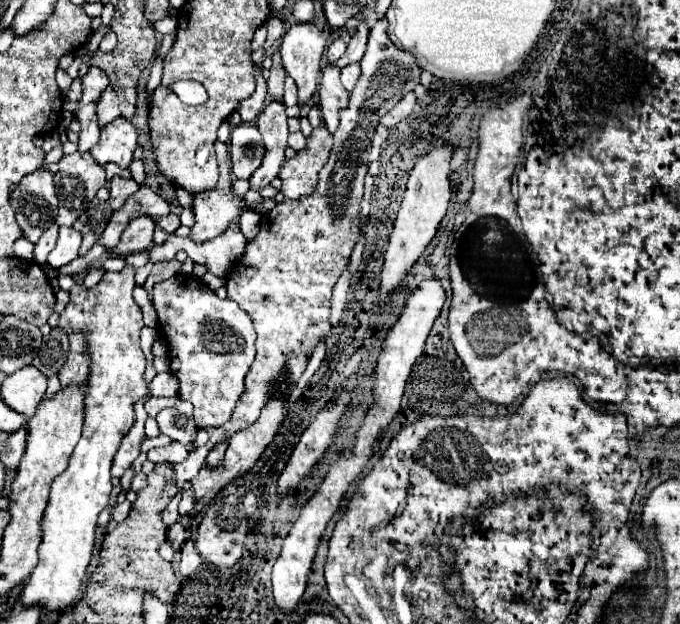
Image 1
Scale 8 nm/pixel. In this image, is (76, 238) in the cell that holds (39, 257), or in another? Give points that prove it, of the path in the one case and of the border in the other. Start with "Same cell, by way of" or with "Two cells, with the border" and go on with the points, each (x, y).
Two cells, with the border (47, 267), (47, 256), (54, 250), (54, 247), (56, 246), (59, 235), (59, 226)

